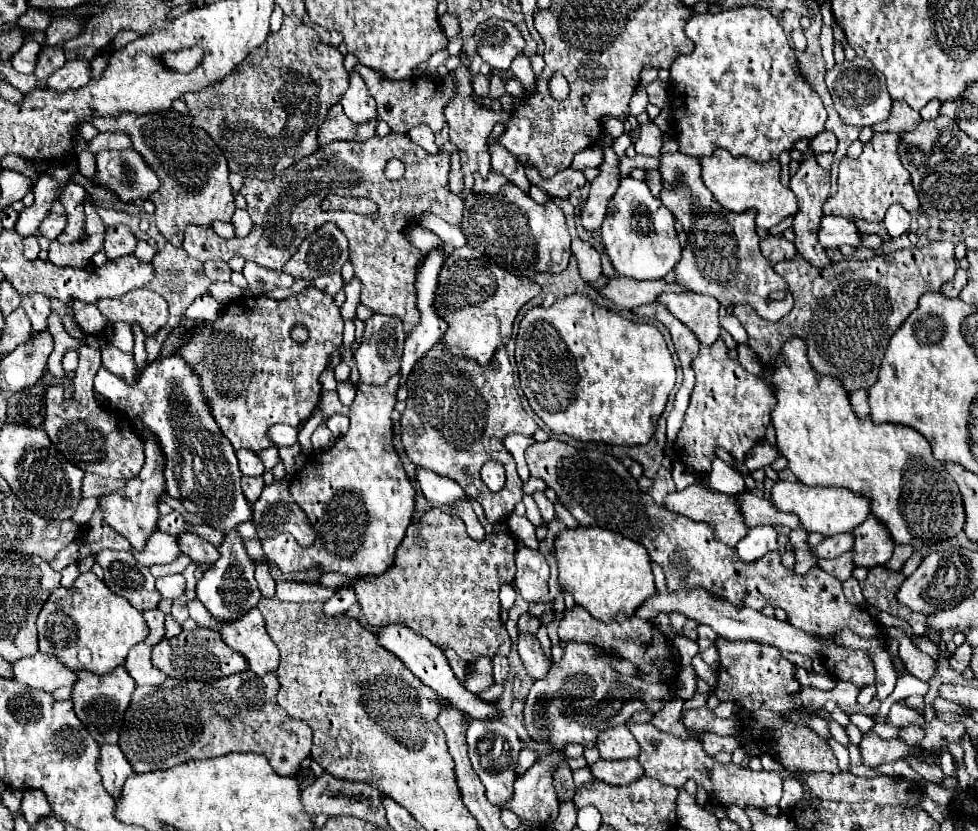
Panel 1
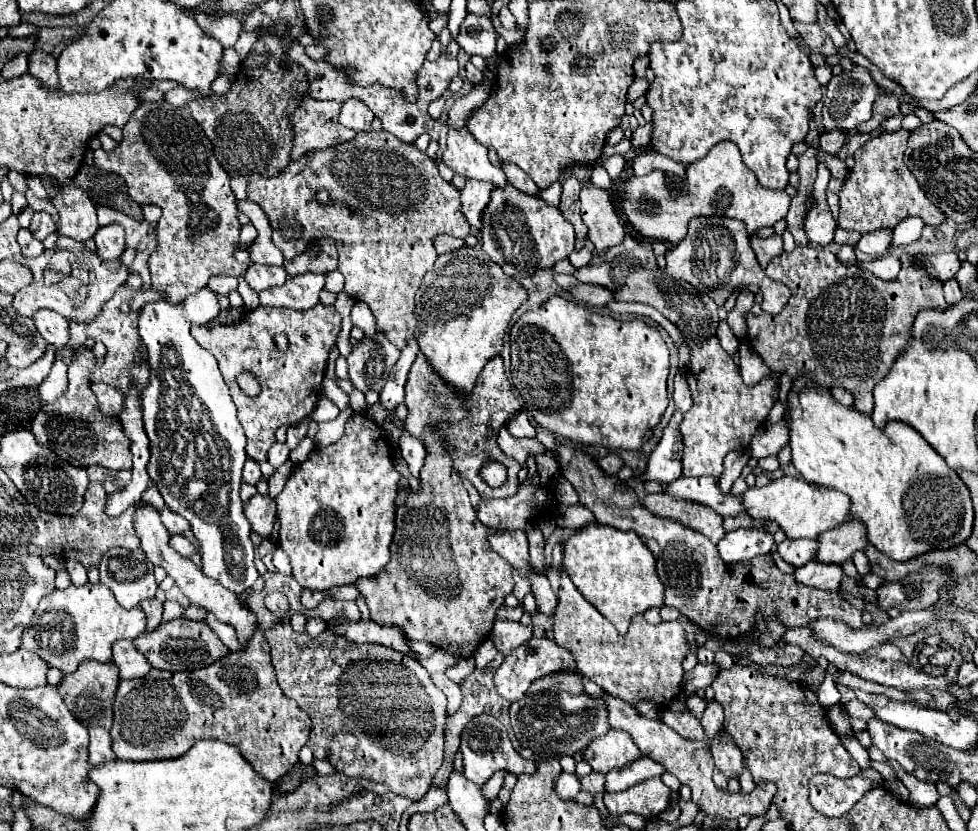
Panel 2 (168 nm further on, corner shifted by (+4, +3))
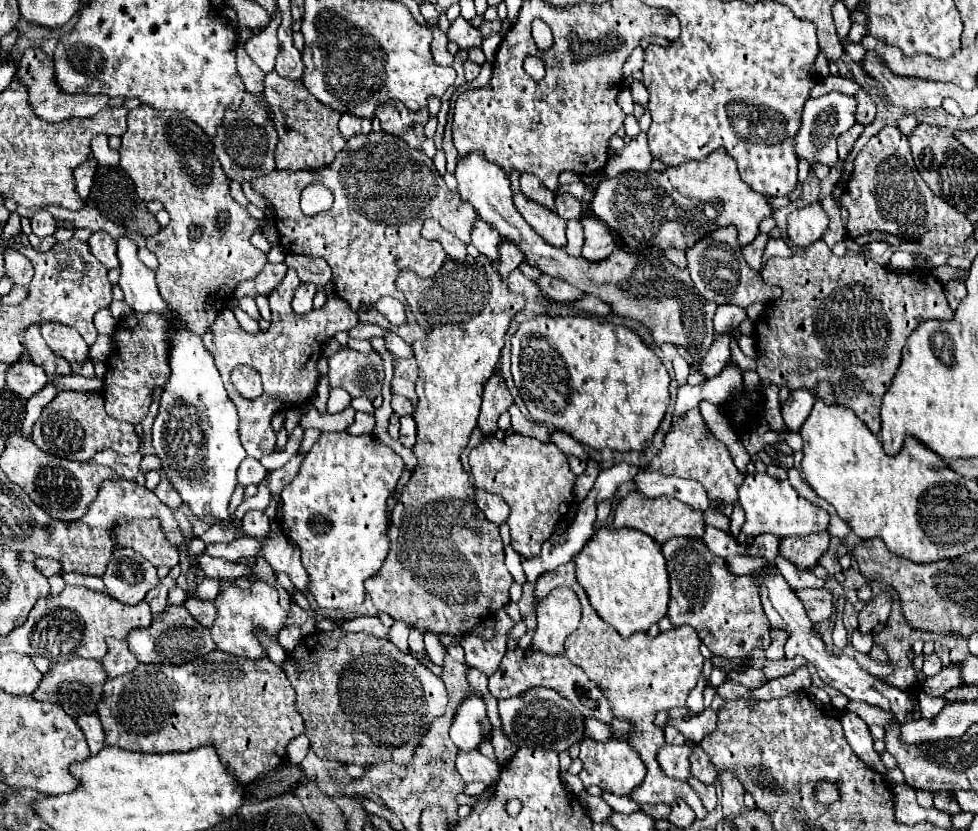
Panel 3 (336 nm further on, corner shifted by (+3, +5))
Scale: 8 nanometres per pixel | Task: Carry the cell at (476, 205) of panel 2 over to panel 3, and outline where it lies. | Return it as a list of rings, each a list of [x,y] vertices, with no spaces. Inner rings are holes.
[[[477,217],[473,223],[473,229],[471,229],[471,243],[477,247],[477,251],[483,253],[485,257],[491,257],[491,261],[495,261],[499,241],[501,241],[499,233],[487,221]]]

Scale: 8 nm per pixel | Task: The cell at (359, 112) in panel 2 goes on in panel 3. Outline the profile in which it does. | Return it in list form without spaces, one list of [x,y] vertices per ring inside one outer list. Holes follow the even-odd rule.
[[[343,113],[339,119],[339,133],[345,139],[349,139],[351,135],[357,135],[357,133],[371,133],[371,119],[357,117],[353,113]]]

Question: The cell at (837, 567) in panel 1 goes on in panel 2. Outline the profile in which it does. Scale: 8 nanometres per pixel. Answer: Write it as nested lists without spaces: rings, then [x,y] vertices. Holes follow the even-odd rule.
[[[810,561],[794,571],[794,577],[798,583],[806,587],[816,587],[816,589],[828,589],[828,591],[840,591],[840,581],[842,581],[842,567],[840,565],[826,565],[826,563],[816,563]]]

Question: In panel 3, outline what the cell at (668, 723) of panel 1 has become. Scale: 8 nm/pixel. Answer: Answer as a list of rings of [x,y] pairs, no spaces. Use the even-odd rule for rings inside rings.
[[[725,769],[719,773],[719,783],[723,789],[723,797],[721,797],[721,805],[723,805],[723,813],[725,815],[735,815],[735,813],[743,813],[747,807],[743,803],[743,795],[745,789],[741,785],[741,781],[735,777],[733,771]]]

